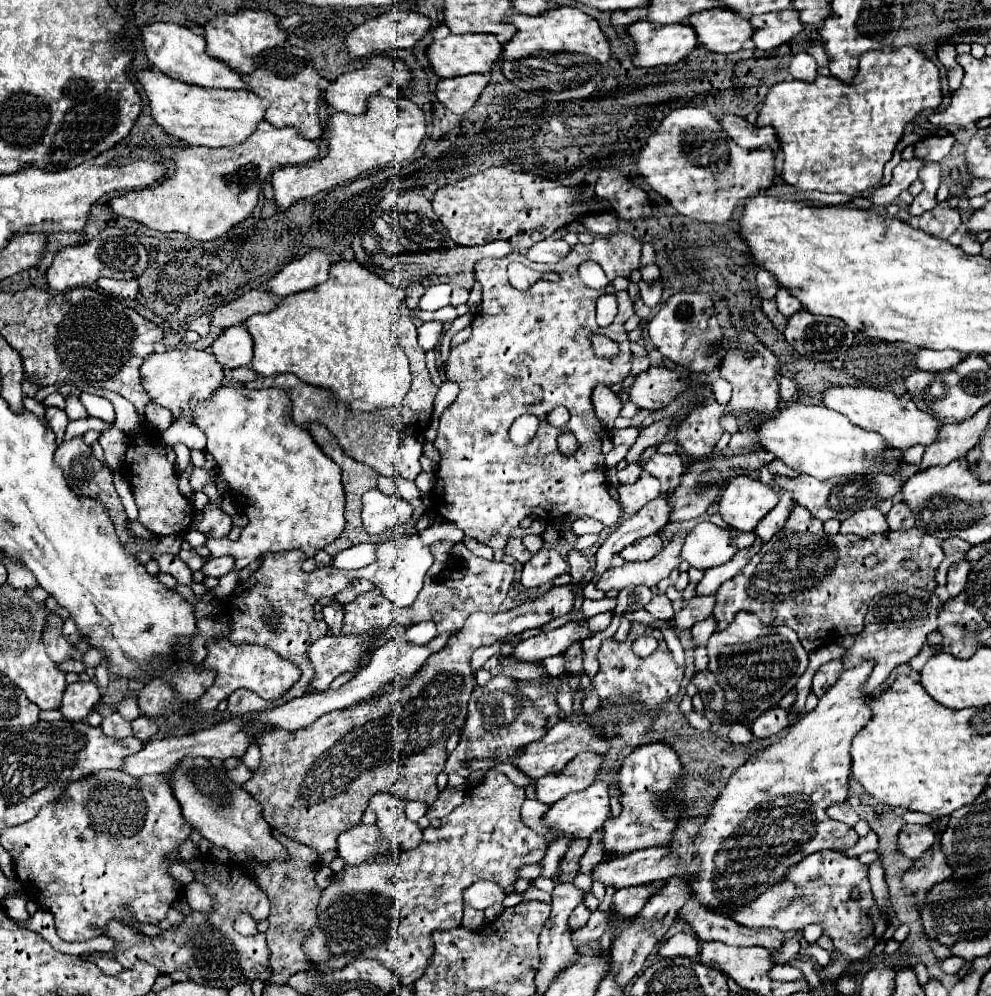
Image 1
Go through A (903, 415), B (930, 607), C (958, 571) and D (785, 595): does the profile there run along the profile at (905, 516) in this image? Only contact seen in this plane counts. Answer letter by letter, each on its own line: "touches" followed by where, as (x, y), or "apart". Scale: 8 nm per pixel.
A: apart
B: apart
C: apart
D: touches (901, 531)

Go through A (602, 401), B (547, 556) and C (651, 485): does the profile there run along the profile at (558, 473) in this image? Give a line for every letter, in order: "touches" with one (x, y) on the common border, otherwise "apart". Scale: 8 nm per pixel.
A: touches (593, 409)
B: apart
C: touches (620, 508)

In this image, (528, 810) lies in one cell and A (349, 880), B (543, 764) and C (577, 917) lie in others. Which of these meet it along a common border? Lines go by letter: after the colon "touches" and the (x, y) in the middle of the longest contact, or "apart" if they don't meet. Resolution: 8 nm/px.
A: touches (528, 826)
B: apart
C: apart

